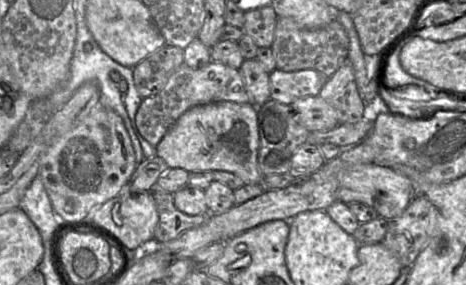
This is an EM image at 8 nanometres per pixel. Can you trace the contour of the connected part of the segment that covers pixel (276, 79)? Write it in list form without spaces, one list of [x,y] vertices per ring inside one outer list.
[[[276,68],[269,79],[270,98],[290,105],[296,99],[319,95],[328,78],[314,69],[285,72]]]

